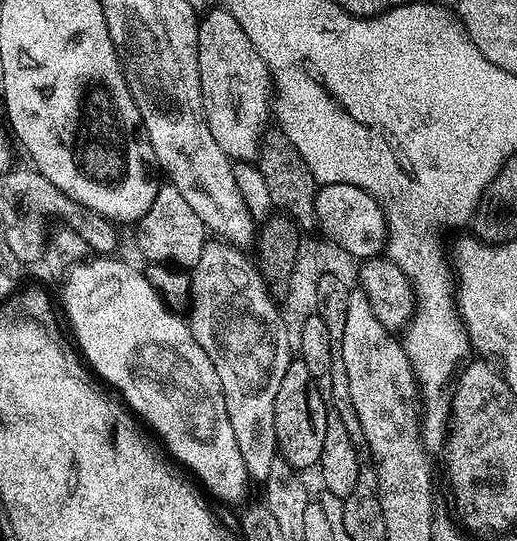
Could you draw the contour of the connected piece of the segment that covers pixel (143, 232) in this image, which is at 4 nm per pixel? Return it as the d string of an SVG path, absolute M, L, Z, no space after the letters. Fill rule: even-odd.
M165 183L158 188L155 203L136 222L137 249L149 263L168 263L191 271L199 263L207 244L207 230L203 219L191 211L191 206L174 185Z

